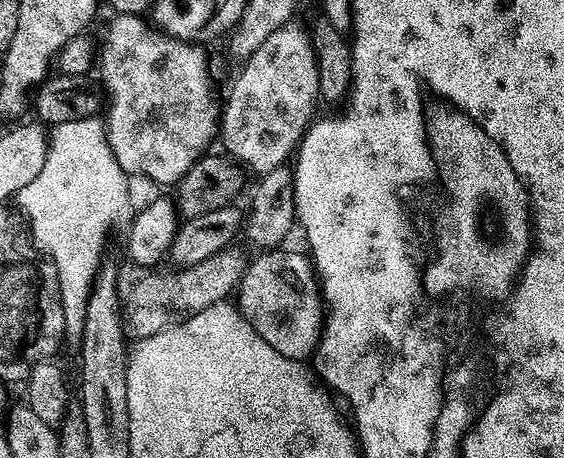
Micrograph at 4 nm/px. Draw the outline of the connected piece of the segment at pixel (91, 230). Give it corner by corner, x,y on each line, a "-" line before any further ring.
93,117
71,119
52,127
42,171
18,192
18,211
26,220
32,242
56,266
64,326
69,336
79,337
82,333
86,301
102,262
104,234
128,207
128,183
129,176
118,165
103,122

